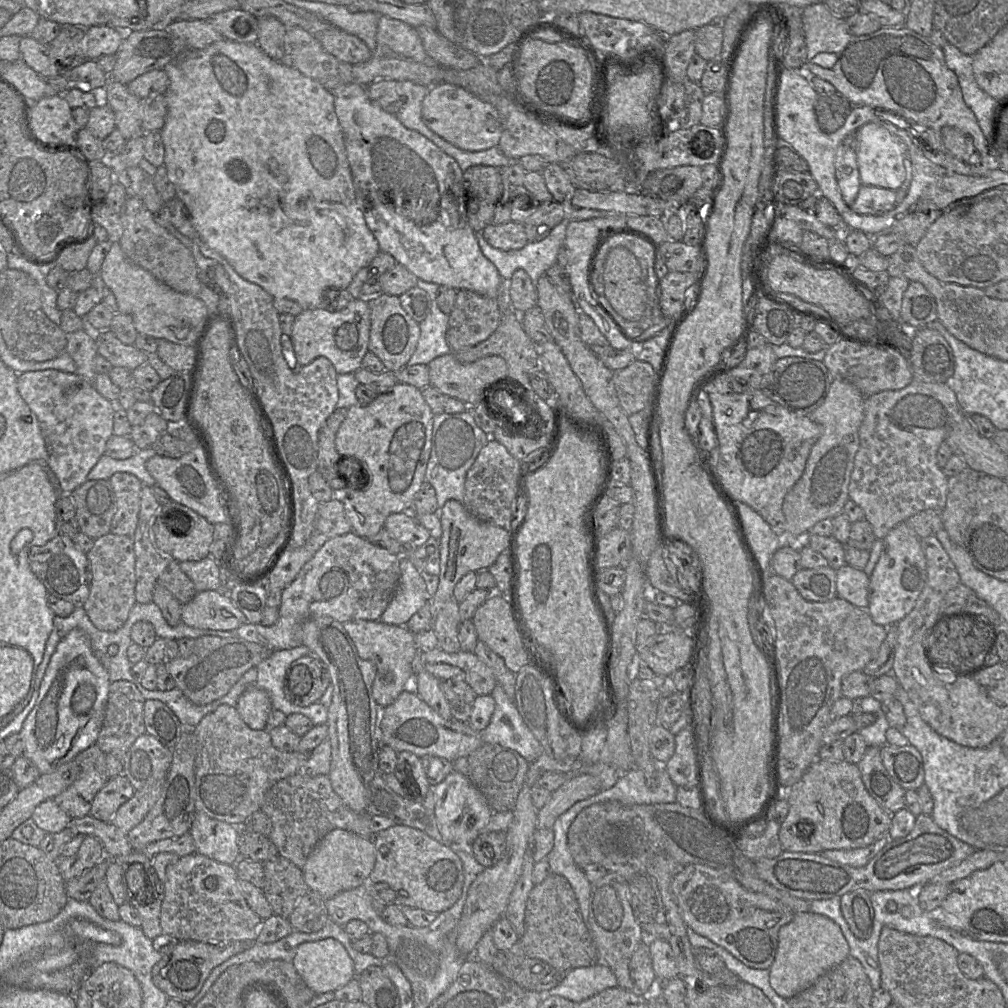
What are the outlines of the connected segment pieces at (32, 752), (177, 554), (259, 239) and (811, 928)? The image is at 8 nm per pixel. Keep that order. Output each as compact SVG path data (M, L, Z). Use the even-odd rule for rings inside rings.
M72 629L60 640L51 656L36 704L20 732L24 742L23 755L35 764L41 775L52 773L96 743L104 719L110 684L109 674L93 654L88 636L80 629Z
M172 500L159 505L152 523L152 540L154 546L177 562L200 561L209 555L212 543L213 525L192 509Z
M224 38L204 49L186 48L163 70L169 78L169 85L164 93L168 112L160 131L164 145L163 165L175 188L176 197L188 208L192 223L204 243L225 258L243 279L260 286L274 299L287 298L297 302L303 310L320 308L321 294L325 288L346 289L357 272L370 265L380 249L355 198L333 93L298 70L271 59L257 43L244 44Z
M812 912L796 913L792 921L782 926L779 930L776 956L769 968L770 985L780 997L789 1000L809 988L820 976L840 964L849 955L847 940L839 925L833 920Z

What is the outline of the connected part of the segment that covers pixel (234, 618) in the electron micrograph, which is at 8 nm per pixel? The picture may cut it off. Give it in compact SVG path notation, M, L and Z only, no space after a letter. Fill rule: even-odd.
M222 591L197 592L193 599L182 605L181 622L198 629L235 631L242 624L247 623L243 613L232 603L228 593Z

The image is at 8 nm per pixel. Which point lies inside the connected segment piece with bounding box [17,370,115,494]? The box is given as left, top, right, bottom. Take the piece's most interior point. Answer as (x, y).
(76, 421)

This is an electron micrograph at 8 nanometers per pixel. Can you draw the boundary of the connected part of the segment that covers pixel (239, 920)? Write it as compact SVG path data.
M197 852L189 854L187 856L180 857L175 864L169 865L167 867L166 880L164 884L162 883L162 888L164 887L161 914L160 914L160 925L162 929L162 934L171 935L176 939L178 939L179 941L198 941L202 943L235 942L235 941L256 942L256 938L258 937L258 930L260 929L263 920L249 907L238 886L237 881L238 881L238 874L235 865L223 864L217 862Z

